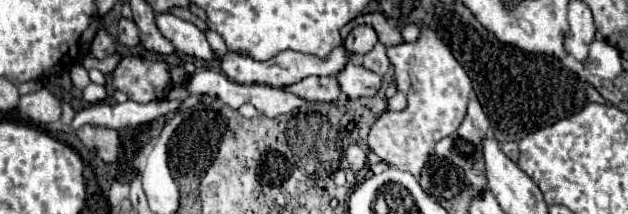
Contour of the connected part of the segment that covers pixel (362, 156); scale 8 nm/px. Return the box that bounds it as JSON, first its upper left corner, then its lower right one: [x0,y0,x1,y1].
[348,147,366,171]

